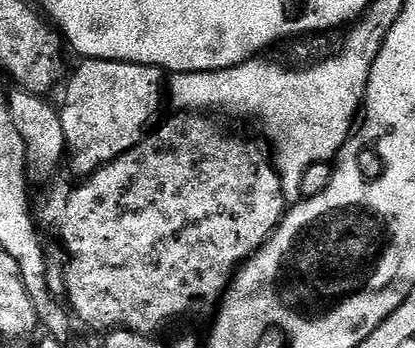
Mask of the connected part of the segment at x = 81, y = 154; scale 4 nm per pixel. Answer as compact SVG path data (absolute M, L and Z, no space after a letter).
M84 59L79 63L81 65L73 73L71 70L63 86L64 106L60 105L58 110L65 132L67 164L72 164L72 173L76 179L83 179L97 173L103 165L109 165L114 159L126 155L126 151L130 151L138 142L144 140L153 124L151 121L160 109L160 93L162 97L166 89L166 77L153 65L139 65L129 61Z

